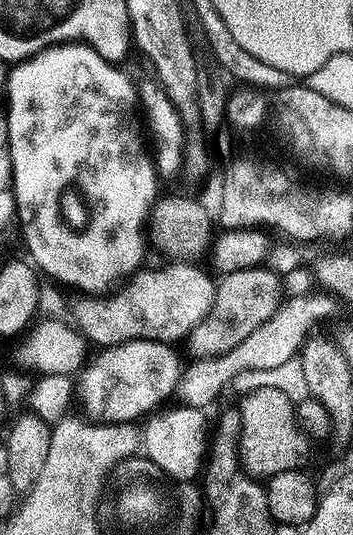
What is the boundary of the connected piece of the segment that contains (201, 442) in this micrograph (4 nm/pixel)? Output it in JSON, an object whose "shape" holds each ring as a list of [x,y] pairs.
{"shape":[[[179,405],[172,407],[170,411],[161,410],[153,414],[147,420],[149,423],[143,424],[142,451],[153,468],[157,472],[165,471],[169,480],[192,481],[195,475],[197,478],[201,474],[206,463],[210,450],[210,423],[204,420],[206,415],[203,410]]]}

